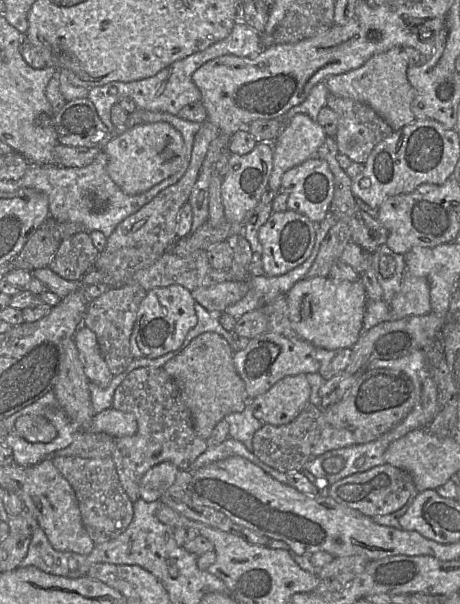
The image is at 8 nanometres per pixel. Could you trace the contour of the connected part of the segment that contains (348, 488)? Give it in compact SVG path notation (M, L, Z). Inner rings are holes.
M388 463L376 466L366 472L355 473L333 484L325 478L317 478L315 486L336 502L355 509L370 517L394 513L401 509L413 492L417 491L412 475Z

